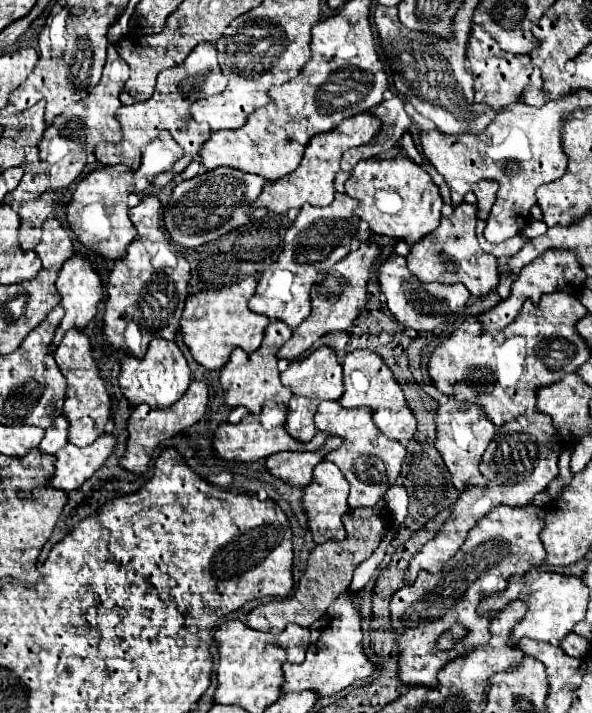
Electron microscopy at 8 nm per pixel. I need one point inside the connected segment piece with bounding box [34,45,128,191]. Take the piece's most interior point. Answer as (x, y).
(70, 139)

